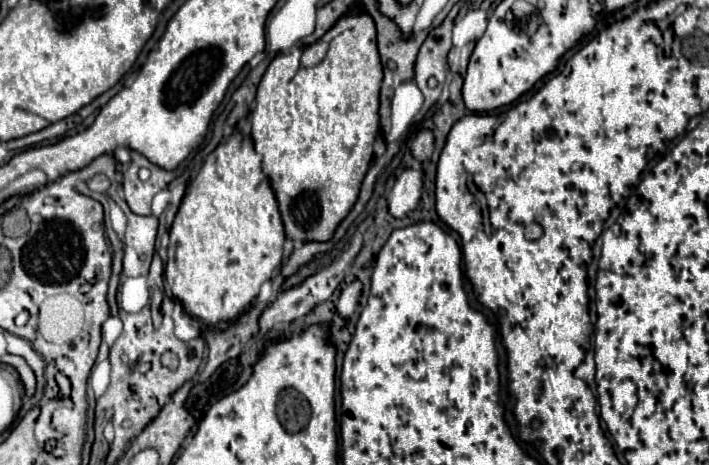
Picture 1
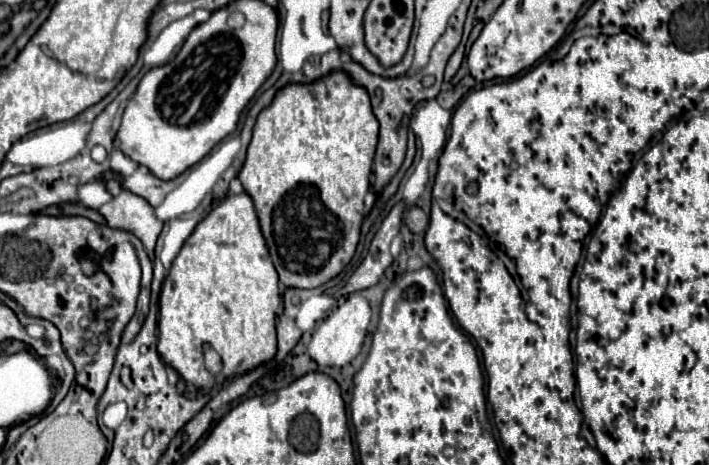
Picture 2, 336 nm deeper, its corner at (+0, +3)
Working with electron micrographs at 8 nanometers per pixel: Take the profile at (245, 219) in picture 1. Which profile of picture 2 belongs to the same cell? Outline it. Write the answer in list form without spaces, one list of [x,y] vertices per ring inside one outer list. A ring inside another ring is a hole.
[[[247,193],[237,197],[229,195],[223,201],[215,201],[211,213],[195,227],[191,237],[185,241],[183,249],[173,261],[173,267],[161,289],[161,307],[159,307],[159,343],[157,351],[165,365],[169,365],[177,375],[195,385],[195,389],[213,389],[223,383],[255,369],[261,363],[267,363],[277,353],[275,337],[275,317],[279,297],[279,277],[271,265],[269,249],[265,245],[259,221],[253,209],[253,201]],[[209,343],[223,359],[221,375],[213,377],[203,365],[203,345]]]

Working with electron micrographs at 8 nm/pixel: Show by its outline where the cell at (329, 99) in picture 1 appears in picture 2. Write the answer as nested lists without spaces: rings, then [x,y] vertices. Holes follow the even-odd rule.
[[[343,73],[323,77],[323,81],[315,81],[315,85],[287,85],[275,95],[275,101],[259,113],[239,179],[243,191],[255,205],[259,227],[279,281],[287,289],[321,287],[337,277],[355,255],[365,217],[363,199],[369,191],[377,133],[379,121],[375,121],[371,113],[367,91],[359,89],[359,85],[351,85]]]

